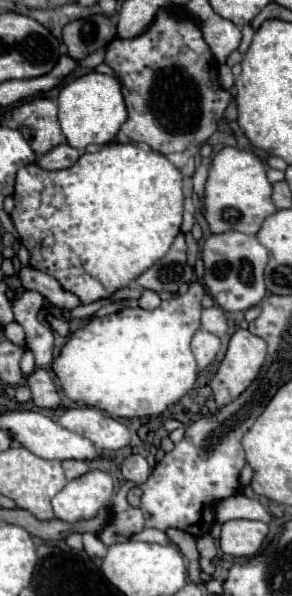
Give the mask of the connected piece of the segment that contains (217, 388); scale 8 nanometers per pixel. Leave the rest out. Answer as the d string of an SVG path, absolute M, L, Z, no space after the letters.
M236 330L226 356L212 378L212 394L218 406L234 402L258 376L266 360L266 342L248 330Z

